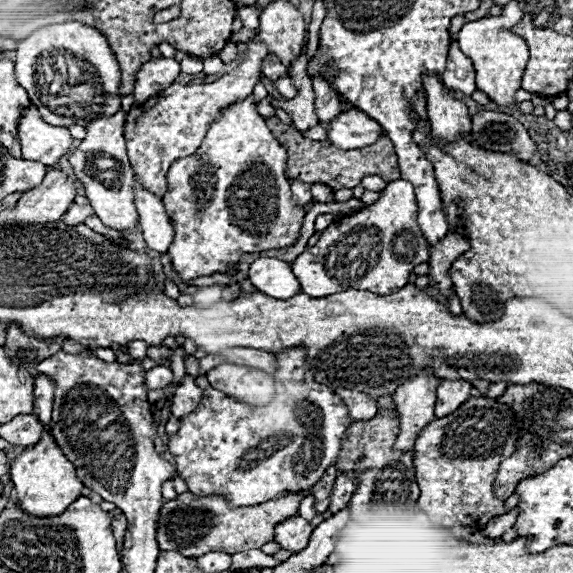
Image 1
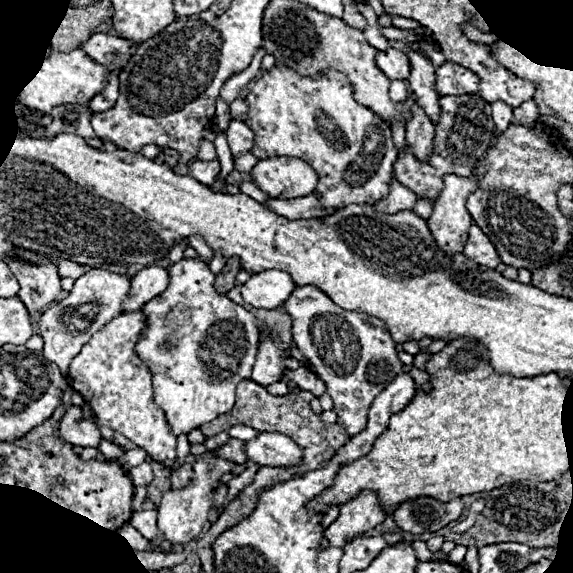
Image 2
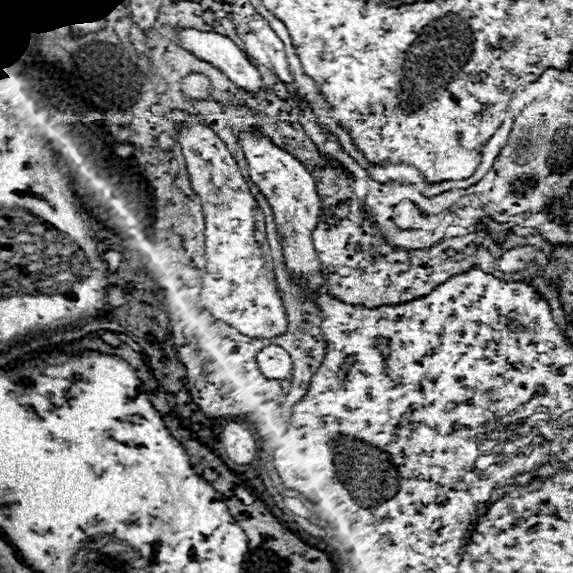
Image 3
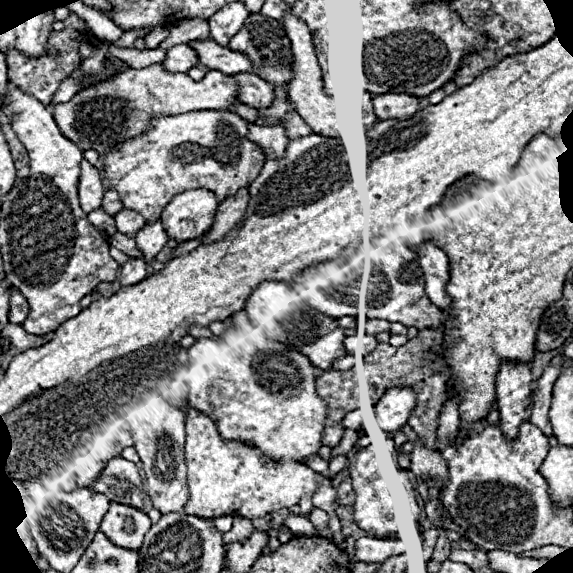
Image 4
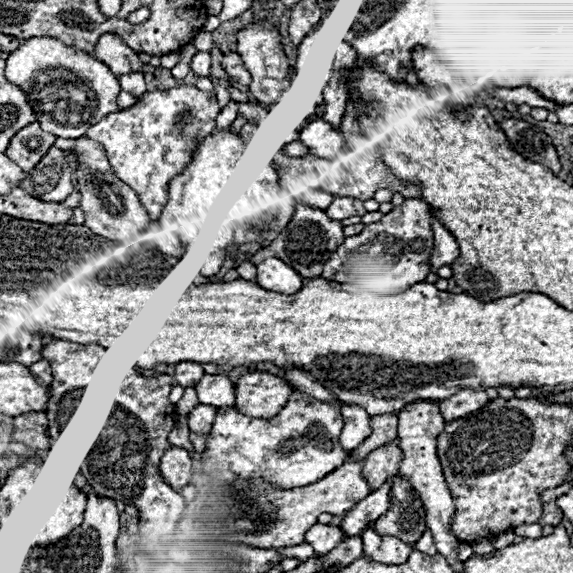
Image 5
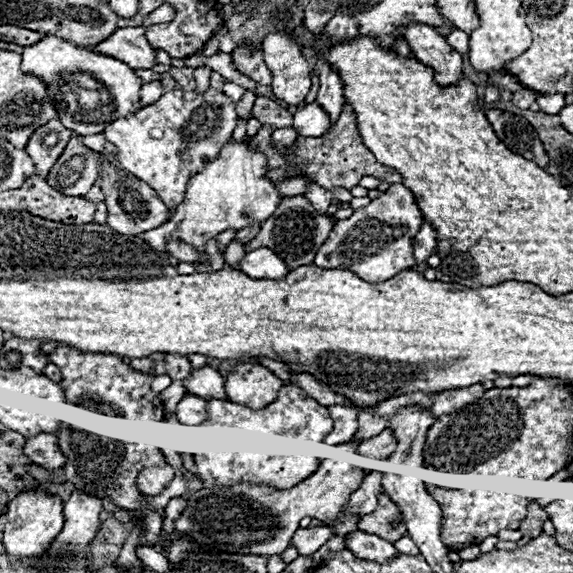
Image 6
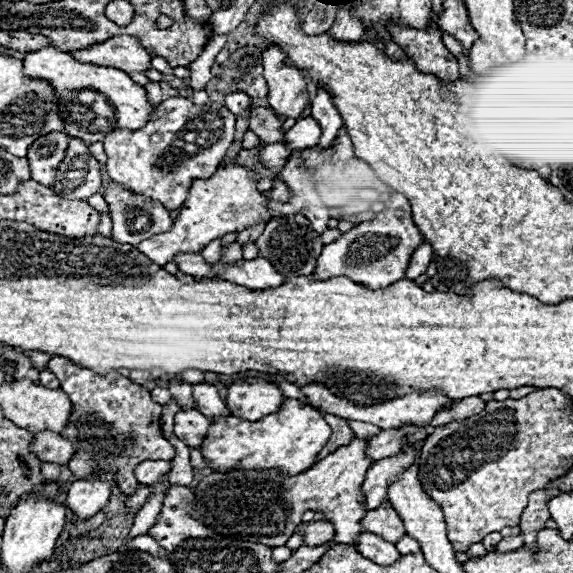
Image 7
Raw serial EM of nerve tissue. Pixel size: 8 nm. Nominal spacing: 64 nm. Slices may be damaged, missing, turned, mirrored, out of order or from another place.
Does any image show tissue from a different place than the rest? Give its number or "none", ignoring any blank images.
3

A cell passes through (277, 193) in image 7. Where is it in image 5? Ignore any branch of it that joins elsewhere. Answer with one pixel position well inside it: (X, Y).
(317, 200)

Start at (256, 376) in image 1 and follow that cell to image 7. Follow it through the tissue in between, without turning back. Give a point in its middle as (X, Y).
(252, 399)

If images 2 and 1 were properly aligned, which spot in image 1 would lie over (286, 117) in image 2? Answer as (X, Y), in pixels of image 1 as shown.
(220, 442)

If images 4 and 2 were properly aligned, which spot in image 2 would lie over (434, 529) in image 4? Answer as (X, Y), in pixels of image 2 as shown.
(193, 553)

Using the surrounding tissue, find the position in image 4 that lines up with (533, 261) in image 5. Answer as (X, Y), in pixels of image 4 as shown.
(508, 206)

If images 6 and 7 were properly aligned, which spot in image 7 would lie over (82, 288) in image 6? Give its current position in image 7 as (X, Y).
(80, 297)

